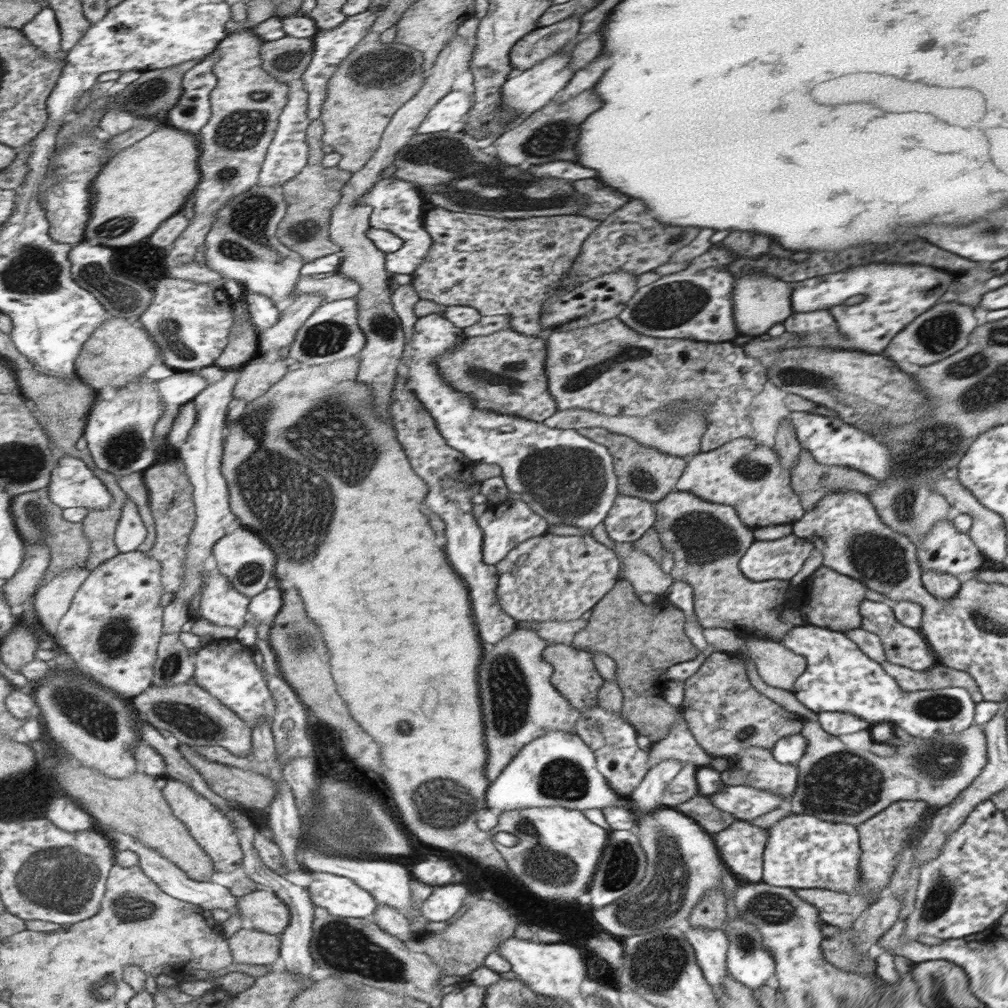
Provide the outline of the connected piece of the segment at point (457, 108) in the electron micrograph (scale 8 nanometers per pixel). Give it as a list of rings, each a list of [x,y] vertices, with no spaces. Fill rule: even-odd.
[[[452,91],[444,95],[425,119],[418,130],[419,134],[438,133],[459,128],[466,115],[470,114],[472,102],[464,91]]]

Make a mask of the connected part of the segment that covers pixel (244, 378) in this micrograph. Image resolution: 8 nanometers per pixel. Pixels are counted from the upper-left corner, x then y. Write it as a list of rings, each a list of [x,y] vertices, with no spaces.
[[[259,355],[242,369],[235,389],[236,398],[245,400],[247,403],[262,398],[288,374],[291,361],[291,358],[281,360],[278,356],[261,357]]]

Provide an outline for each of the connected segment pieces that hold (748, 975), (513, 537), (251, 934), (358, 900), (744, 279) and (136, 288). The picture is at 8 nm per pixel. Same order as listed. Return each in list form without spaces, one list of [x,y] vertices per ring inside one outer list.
[[[740,914],[724,924],[721,929],[727,935],[727,972],[753,992],[766,985],[775,974],[775,960],[762,945],[756,926],[740,918]]]
[[[488,496],[480,500],[480,525],[485,533],[484,561],[489,565],[502,562],[524,540],[542,536],[552,528],[552,524],[548,524],[546,517],[540,516],[529,505],[523,503],[523,500],[506,499],[502,503],[494,504],[492,500],[488,500]]]
[[[244,927],[230,939],[236,963],[272,966],[283,955],[283,938],[269,932]]]
[[[312,872],[314,882],[309,887],[312,900],[334,916],[344,918],[369,918],[378,910],[378,901],[356,881],[330,874]]]
[[[748,270],[740,276],[734,276],[734,284],[736,285],[732,290],[732,305],[734,305],[735,326],[740,334],[760,336],[767,333],[772,326],[784,322],[792,314],[790,294],[794,288],[780,282],[779,277]]]
[[[152,237],[130,244],[130,246],[122,246],[122,248],[112,248],[112,246],[92,246],[90,242],[79,243],[72,250],[71,259],[73,262],[74,277],[85,289],[95,293],[104,306],[109,310],[113,317],[123,317],[134,322],[139,322],[144,313],[152,306],[154,298],[156,298],[155,287],[161,279],[170,277],[170,270],[158,270],[161,262],[165,262],[167,249],[152,244]]]

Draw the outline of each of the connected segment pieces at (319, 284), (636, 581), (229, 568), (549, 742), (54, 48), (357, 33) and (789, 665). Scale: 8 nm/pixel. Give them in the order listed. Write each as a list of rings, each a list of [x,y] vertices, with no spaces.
[[[341,272],[323,277],[307,276],[300,279],[298,299],[305,293],[322,292],[326,296],[325,304],[357,297],[360,290],[360,284],[354,278]]]
[[[615,542],[616,552],[620,555],[620,566],[624,564],[624,576],[635,585],[636,592],[641,597],[643,594],[653,594],[663,597],[673,578],[663,571],[654,557],[630,543]]]
[[[242,525],[216,543],[212,563],[216,564],[221,572],[224,572],[232,580],[236,590],[240,590],[245,596],[253,600],[256,596],[268,590],[270,580],[277,577],[276,569],[279,566],[279,557],[270,548],[270,544],[264,542],[264,538],[260,538],[254,530]]]
[[[555,729],[547,735],[528,743],[510,763],[499,778],[491,782],[486,794],[487,809],[496,810],[498,813],[512,810],[530,808],[561,807],[578,811],[604,809],[614,806],[615,808],[630,808],[629,798],[620,797],[611,788],[607,777],[598,769],[598,758],[594,750],[582,737],[564,730]]]
[[[46,6],[36,19],[23,28],[23,31],[52,59],[67,60],[69,52],[64,48],[63,29],[56,9]]]
[[[368,9],[359,15],[348,17],[338,28],[319,29],[318,36],[314,38],[314,58],[310,60],[308,68],[306,68],[306,74],[302,76],[302,79],[306,80],[306,88],[308,88],[308,94],[310,94],[310,98],[308,98],[308,118],[310,118],[310,121],[314,122],[321,118],[332,77],[344,64],[345,60],[350,58],[356,48],[362,46],[362,38],[368,34],[370,27],[380,14],[380,12]]]
[[[756,637],[752,642],[752,654],[760,678],[768,686],[790,691],[796,678],[807,667],[806,658],[776,641]]]

